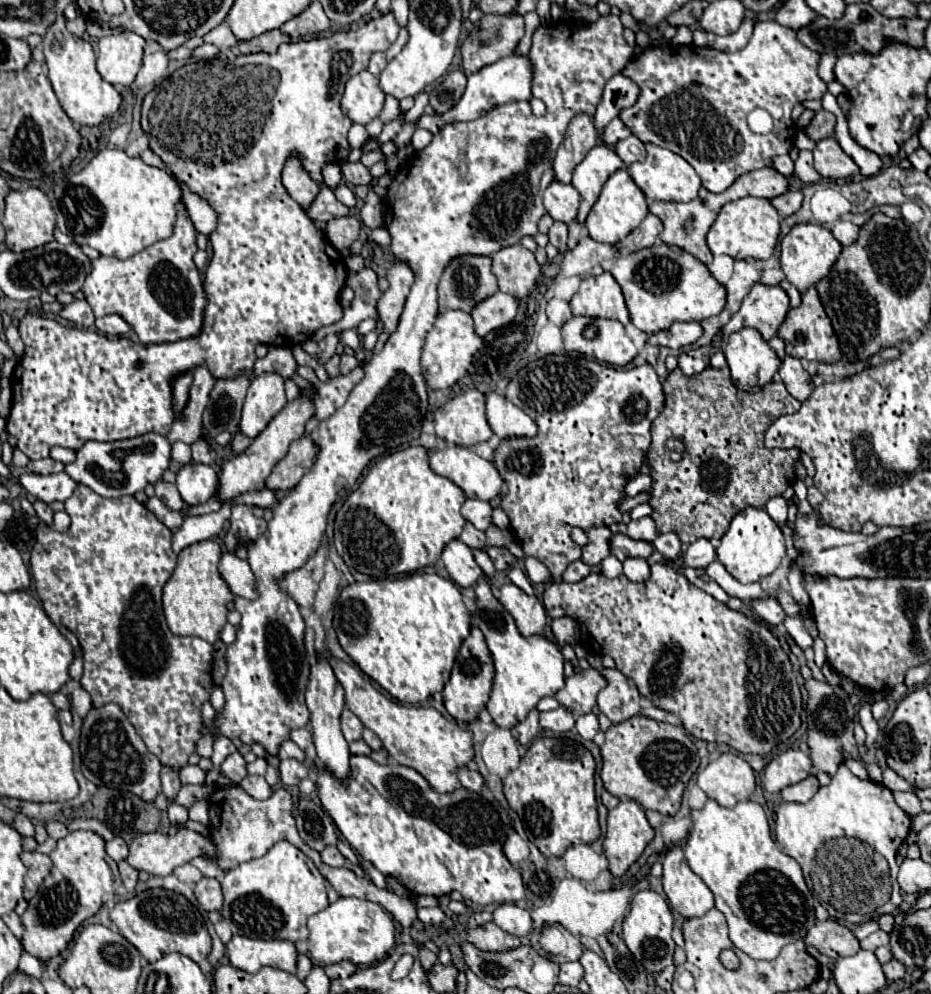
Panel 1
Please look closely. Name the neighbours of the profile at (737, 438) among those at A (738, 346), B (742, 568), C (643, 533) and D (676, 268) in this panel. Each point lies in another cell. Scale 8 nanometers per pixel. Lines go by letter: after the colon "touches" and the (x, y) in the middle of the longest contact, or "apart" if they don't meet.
A: touches (740, 388)
B: touches (733, 517)
C: touches (654, 524)
D: apart

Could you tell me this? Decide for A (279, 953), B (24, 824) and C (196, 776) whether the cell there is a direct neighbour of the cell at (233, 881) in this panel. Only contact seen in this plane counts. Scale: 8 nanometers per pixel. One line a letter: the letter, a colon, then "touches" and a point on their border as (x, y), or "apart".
A: touches (263, 938)
B: apart
C: apart

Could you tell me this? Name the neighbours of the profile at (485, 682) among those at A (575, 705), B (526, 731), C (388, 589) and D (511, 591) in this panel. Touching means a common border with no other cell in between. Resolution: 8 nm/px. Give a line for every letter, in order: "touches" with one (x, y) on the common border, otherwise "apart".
A: apart
B: apart
C: touches (455, 658)
D: apart

